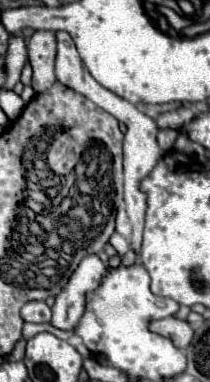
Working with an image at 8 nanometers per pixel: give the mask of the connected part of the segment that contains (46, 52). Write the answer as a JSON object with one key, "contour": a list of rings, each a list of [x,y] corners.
{"contour":[[[34,31],[28,39],[28,61],[32,65],[32,89],[36,93],[46,91],[54,85],[54,57],[56,57],[56,41],[52,31]]]}

